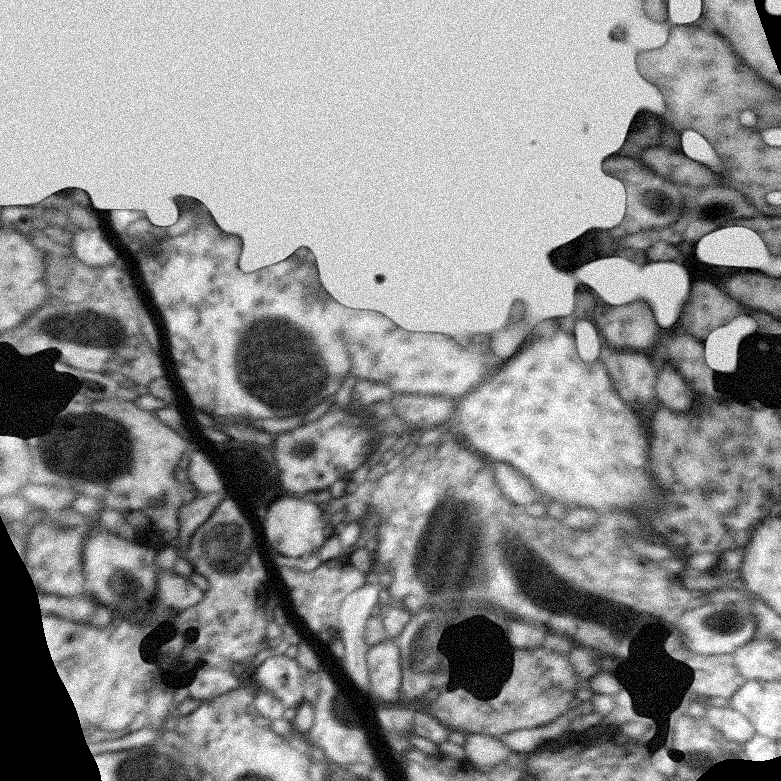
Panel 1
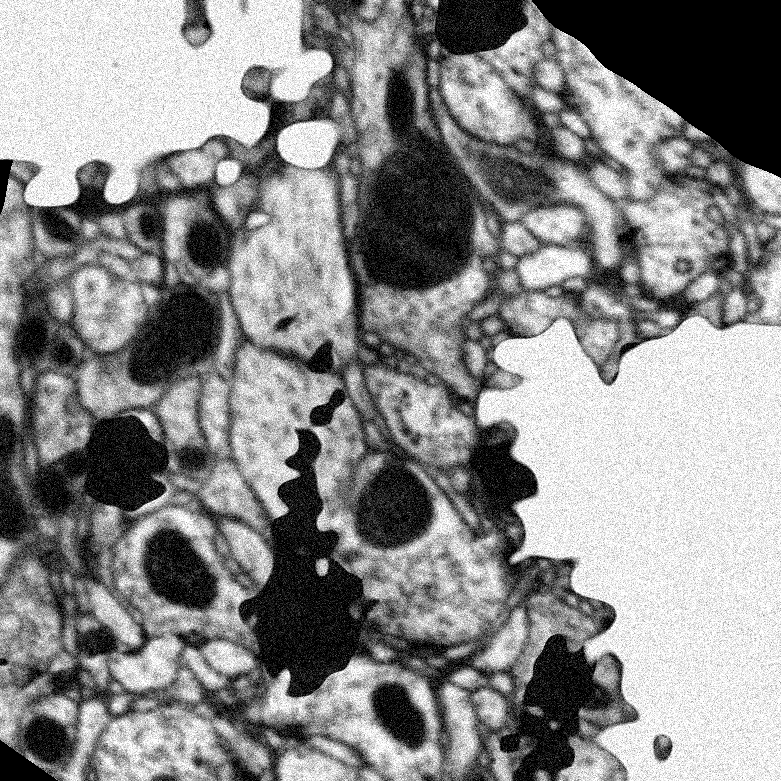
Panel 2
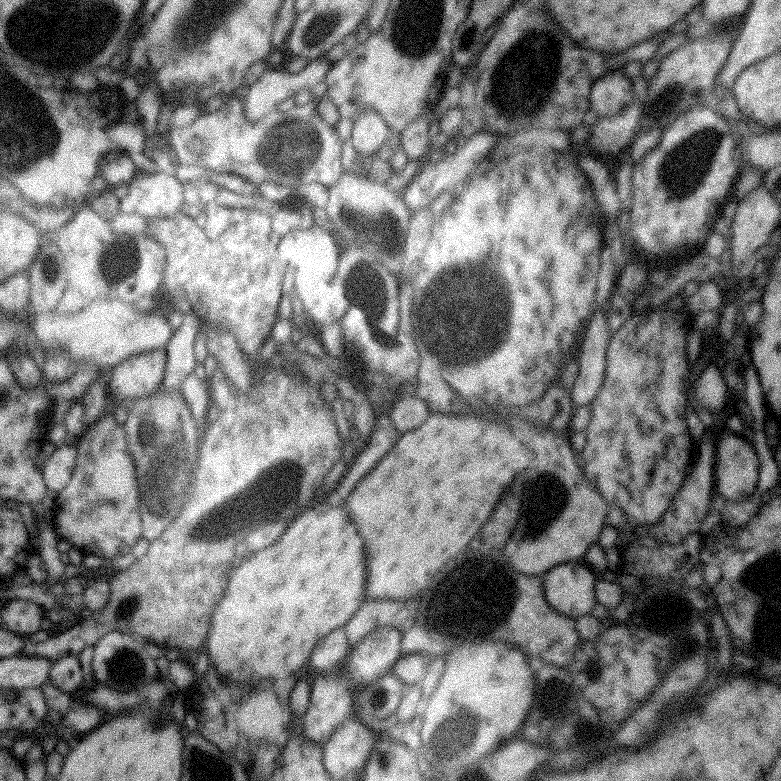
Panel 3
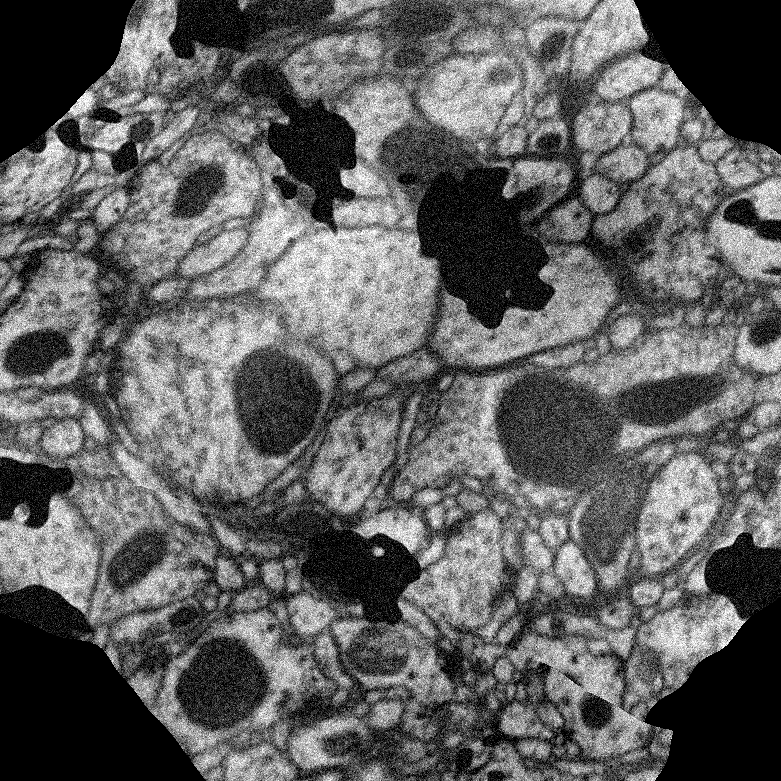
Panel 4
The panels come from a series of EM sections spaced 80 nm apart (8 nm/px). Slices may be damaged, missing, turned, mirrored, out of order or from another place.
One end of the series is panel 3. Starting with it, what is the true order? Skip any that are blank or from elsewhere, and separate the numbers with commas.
3, 1, 4, 2

